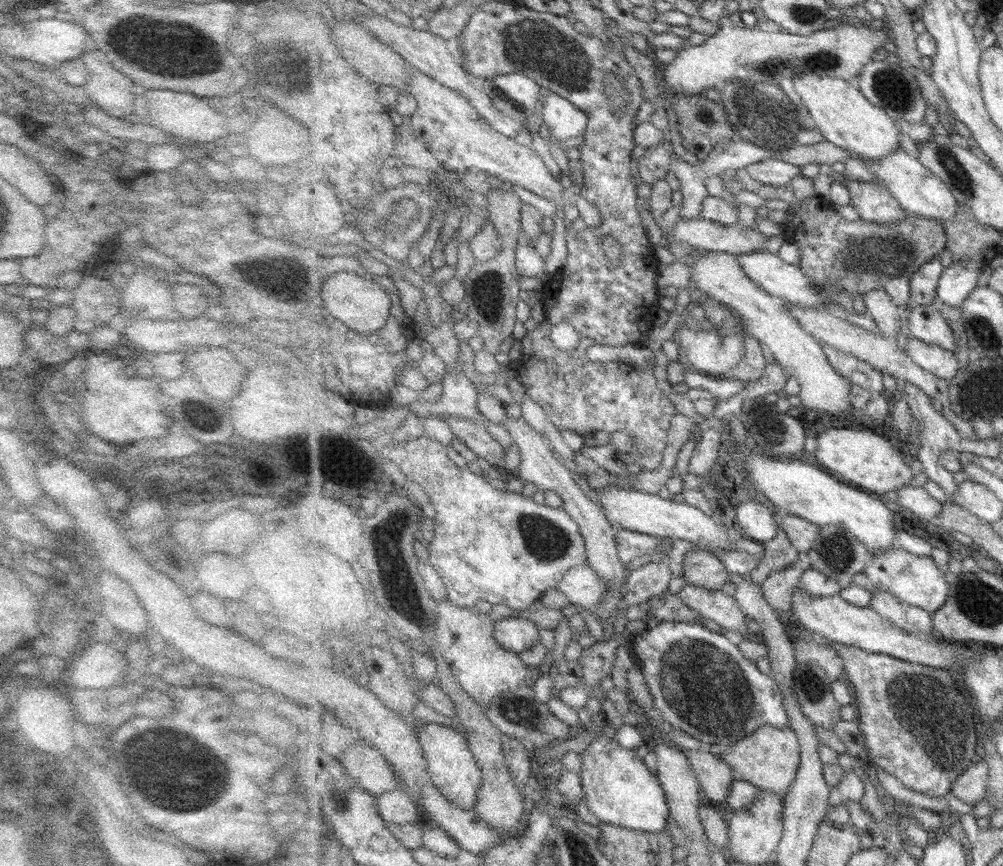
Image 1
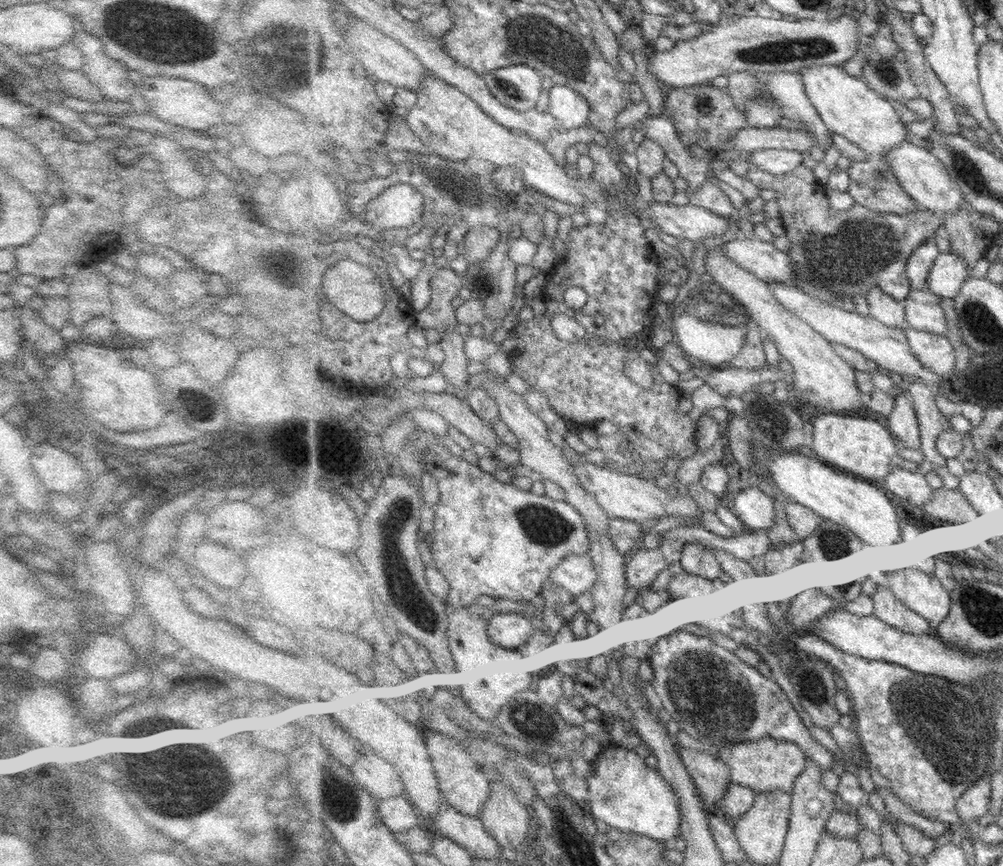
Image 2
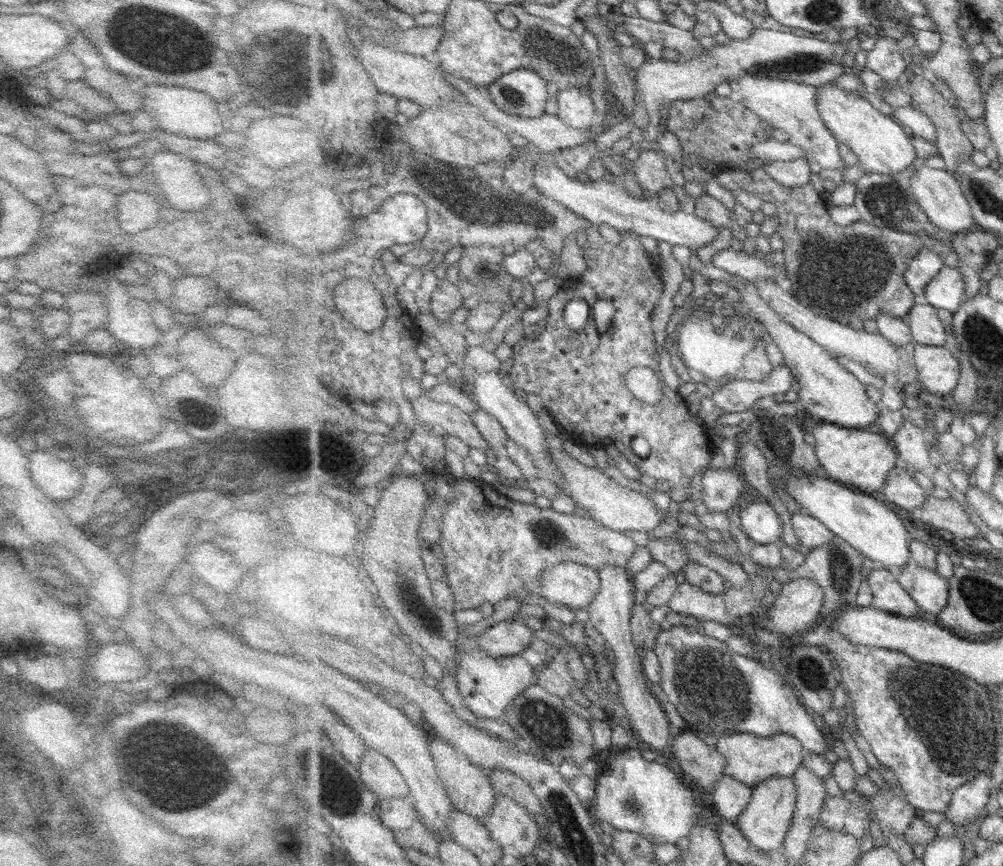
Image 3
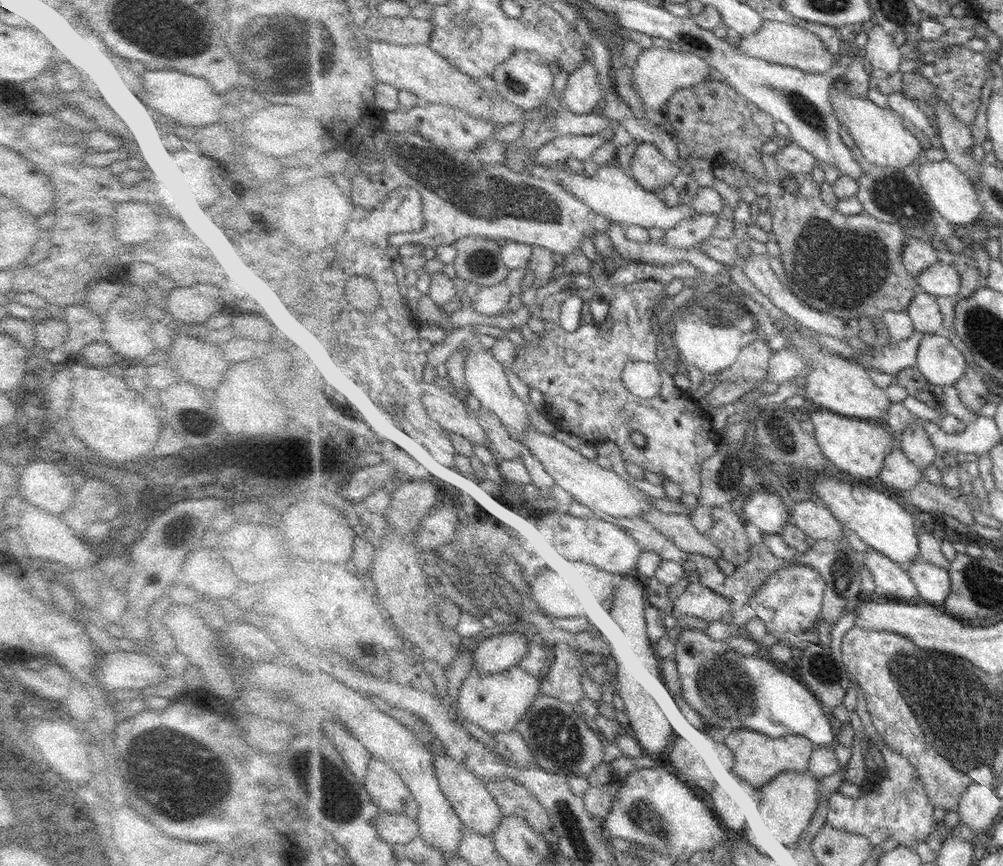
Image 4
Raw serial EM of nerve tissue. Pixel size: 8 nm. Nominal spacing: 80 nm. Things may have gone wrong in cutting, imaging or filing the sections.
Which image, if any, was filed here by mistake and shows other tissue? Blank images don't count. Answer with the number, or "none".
none

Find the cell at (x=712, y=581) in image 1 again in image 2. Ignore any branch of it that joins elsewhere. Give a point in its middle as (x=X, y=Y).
(x=699, y=560)

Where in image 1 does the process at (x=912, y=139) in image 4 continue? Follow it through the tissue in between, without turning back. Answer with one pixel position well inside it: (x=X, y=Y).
(x=844, y=116)

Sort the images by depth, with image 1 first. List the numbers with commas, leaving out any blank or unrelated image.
1, 2, 3, 4

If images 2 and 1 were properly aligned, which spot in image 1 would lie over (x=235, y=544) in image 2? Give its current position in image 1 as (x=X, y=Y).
(x=237, y=551)

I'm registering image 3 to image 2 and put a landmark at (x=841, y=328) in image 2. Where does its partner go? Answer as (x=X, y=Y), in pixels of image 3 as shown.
(x=844, y=340)

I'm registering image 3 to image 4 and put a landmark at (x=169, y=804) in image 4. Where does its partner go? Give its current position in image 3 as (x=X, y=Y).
(x=166, y=796)

